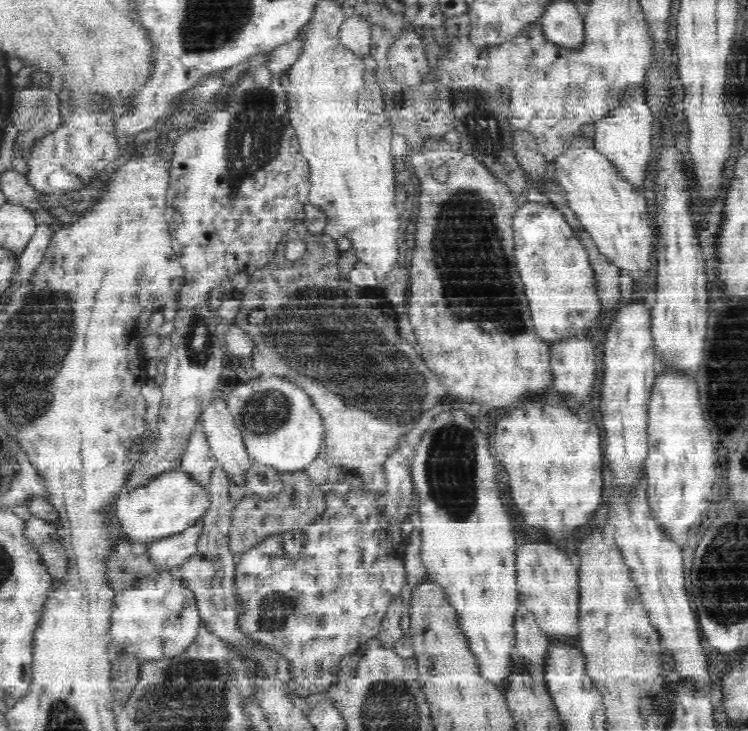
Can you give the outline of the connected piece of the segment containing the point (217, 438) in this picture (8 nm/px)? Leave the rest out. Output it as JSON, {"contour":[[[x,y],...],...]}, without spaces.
{"contour":[[[221,394],[214,396],[213,402],[202,411],[198,424],[205,430],[213,455],[218,456],[216,460],[230,482],[247,490],[247,470],[254,460]]]}

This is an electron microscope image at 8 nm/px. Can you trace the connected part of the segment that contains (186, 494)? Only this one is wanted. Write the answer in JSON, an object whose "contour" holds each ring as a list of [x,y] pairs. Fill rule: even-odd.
{"contour":[[[178,468],[162,473],[142,488],[124,491],[116,503],[116,520],[119,520],[131,540],[149,544],[196,524],[206,515],[211,504],[209,485],[198,482],[185,470]]]}

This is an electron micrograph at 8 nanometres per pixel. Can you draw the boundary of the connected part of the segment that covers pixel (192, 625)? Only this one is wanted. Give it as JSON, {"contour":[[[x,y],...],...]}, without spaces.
{"contour":[[[170,573],[138,579],[132,588],[116,594],[112,614],[110,635],[113,640],[110,642],[109,649],[112,651],[125,648],[143,661],[150,660],[150,658],[162,658],[162,656],[174,656],[184,652],[190,643],[194,642],[202,621],[194,592],[185,585],[183,579]]]}

